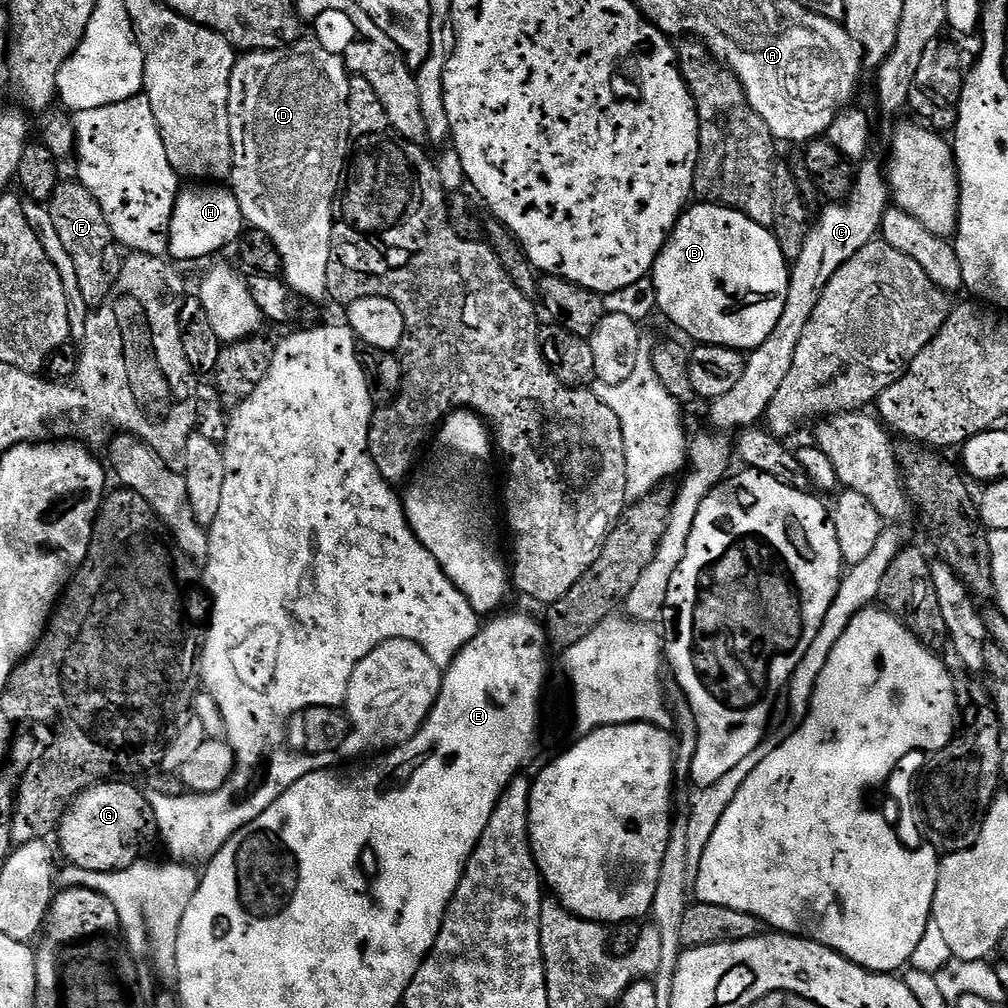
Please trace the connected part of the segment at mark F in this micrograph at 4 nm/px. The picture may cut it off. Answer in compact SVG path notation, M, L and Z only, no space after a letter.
M60 182L47 200L46 207L50 219L58 229L58 239L66 246L66 251L74 261L74 271L78 273L82 298L86 298L89 306L101 304L106 294L110 294L122 263L122 249L116 243L114 234L106 222L106 214L102 214L102 206L98 206L94 194L90 194L84 184Z

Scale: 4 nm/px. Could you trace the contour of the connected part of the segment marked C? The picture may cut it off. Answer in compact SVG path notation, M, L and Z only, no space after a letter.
M865 159L855 169L851 194L839 202L825 203L820 217L817 220L815 217L808 229L806 242L802 242L802 254L791 261L786 306L782 310L782 318L778 318L778 326L770 330L770 338L766 338L762 346L747 353L741 380L726 394L722 394L722 398L711 401L712 424L720 432L700 432L689 439L684 481L680 489L675 489L660 545L646 570L642 570L642 578L638 578L634 590L630 590L630 594L622 601L623 611L631 619L651 625L663 617L670 578L674 578L674 570L678 570L682 558L686 558L686 542L690 542L694 518L698 518L698 510L705 498L729 475L728 467L734 461L733 437L728 437L724 432L735 433L739 429L759 425L765 419L774 394L778 394L778 386L782 386L782 381L790 371L794 350L798 350L798 338L802 338L802 330L806 330L806 322L810 322L810 314L814 314L814 306L818 306L818 298L822 298L826 282L830 282L830 278L834 278L839 268L850 262L850 258L854 258L862 246L877 239L882 218L890 207L890 180L885 169L883 172L879 162L872 159Z

